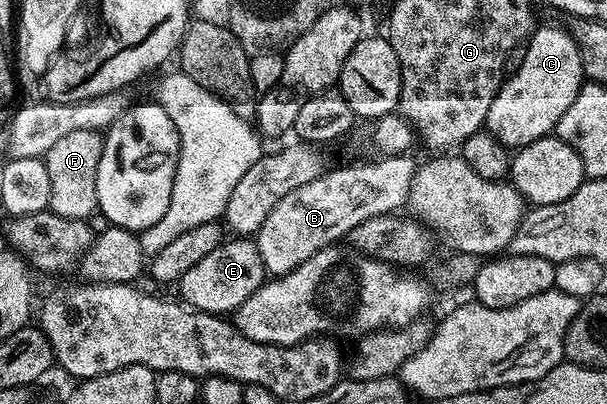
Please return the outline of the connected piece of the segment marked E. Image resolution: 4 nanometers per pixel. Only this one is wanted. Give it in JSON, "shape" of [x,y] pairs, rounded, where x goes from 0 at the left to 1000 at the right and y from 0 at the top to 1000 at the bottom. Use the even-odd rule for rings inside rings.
{"shape":[[[404,582],[384,594],[390,597],[366,594],[364,606],[348,621],[348,631],[328,641],[321,661],[315,661],[298,683],[295,713],[303,752],[334,775],[377,780],[397,757],[400,740],[407,740],[428,705],[437,703],[437,653],[422,594]]]}

